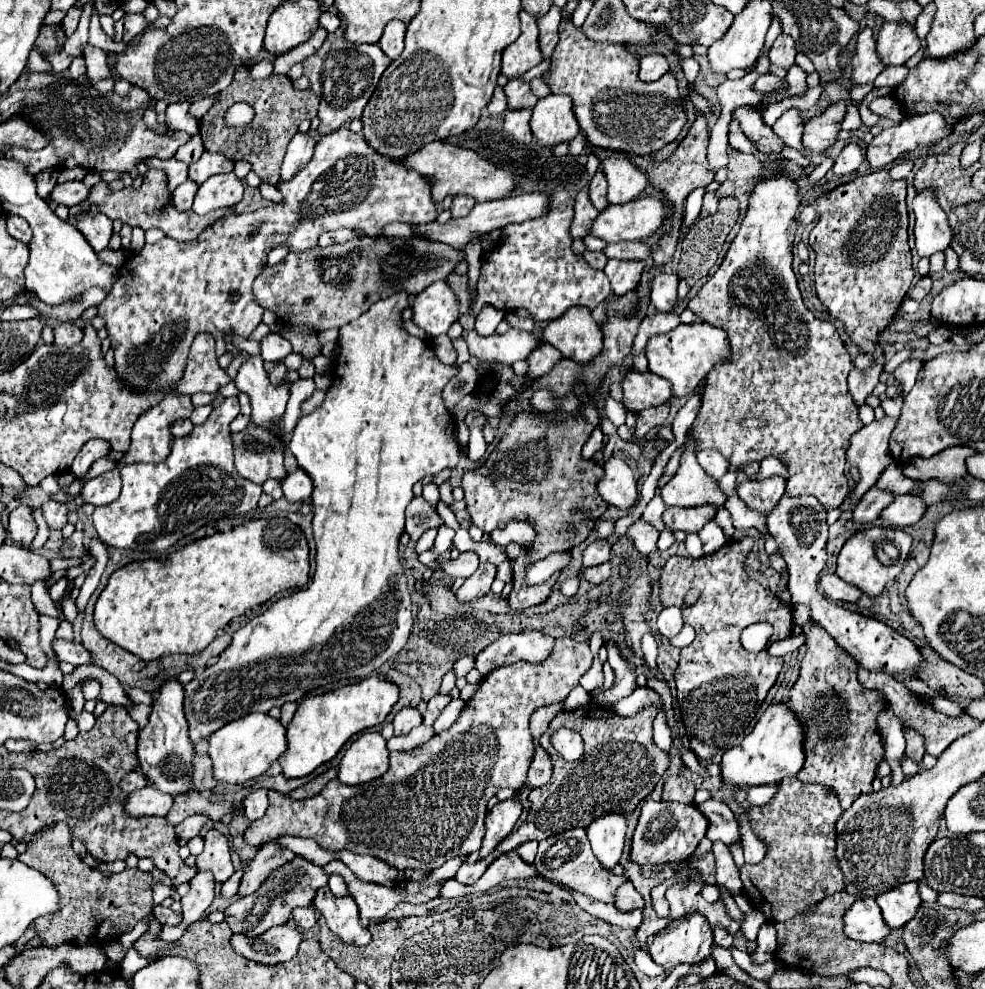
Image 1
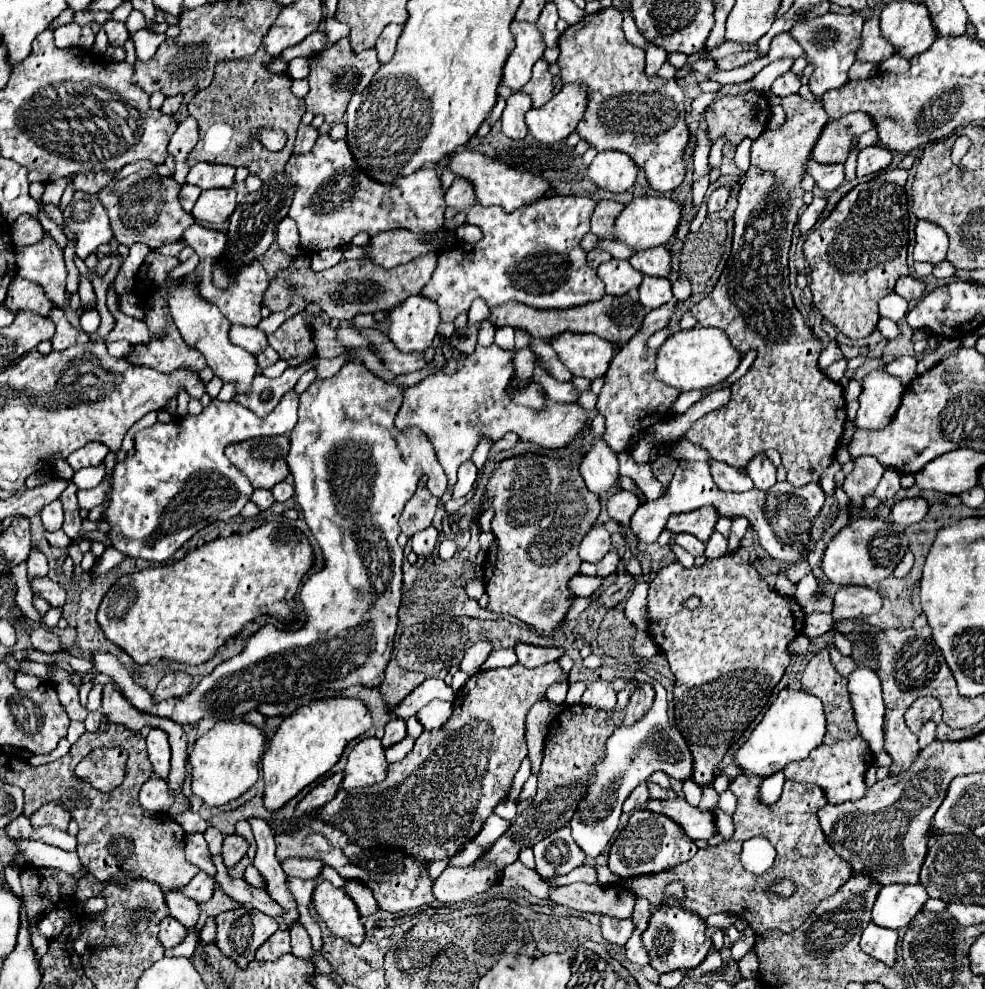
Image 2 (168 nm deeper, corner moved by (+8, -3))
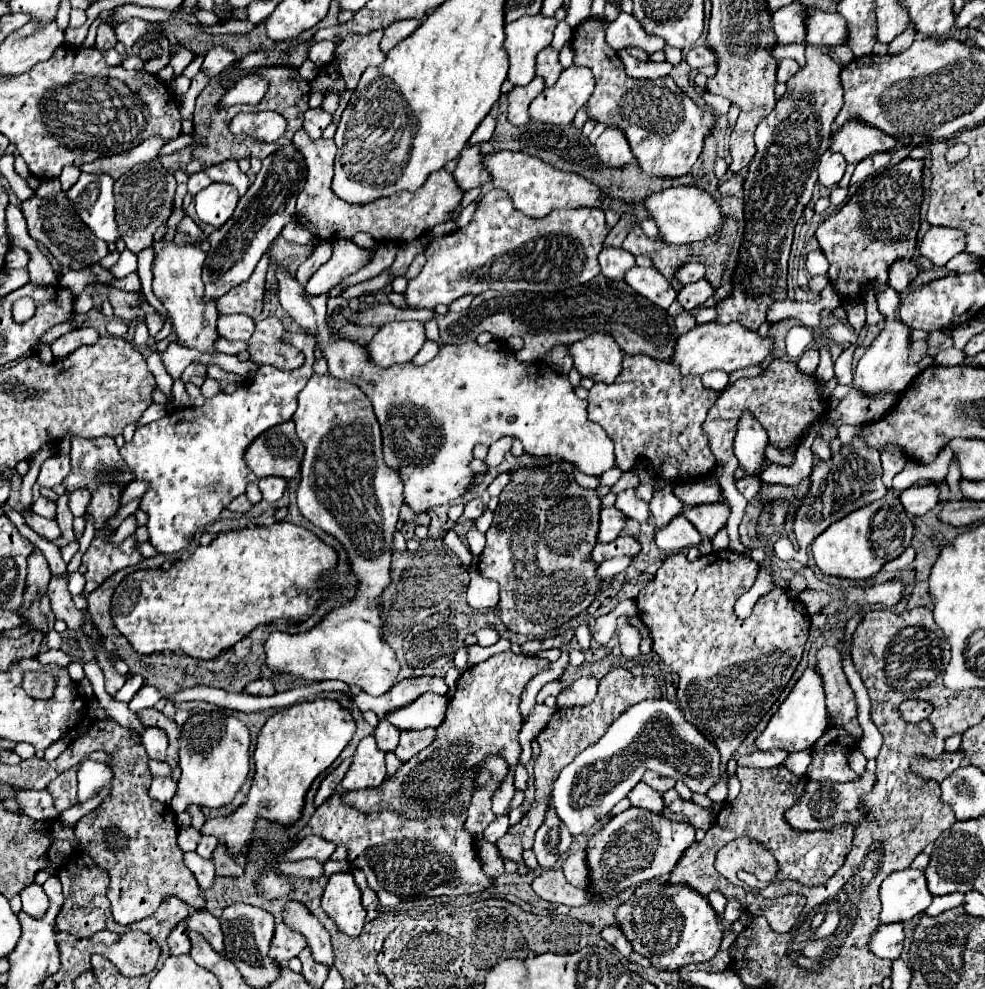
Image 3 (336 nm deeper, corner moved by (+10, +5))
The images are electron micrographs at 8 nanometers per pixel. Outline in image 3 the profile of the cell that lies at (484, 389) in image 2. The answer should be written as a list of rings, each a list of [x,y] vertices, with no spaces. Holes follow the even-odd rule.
[[[279,270],[277,280],[279,280],[281,306],[303,330],[307,330],[315,338],[317,346],[325,354],[325,360],[329,362],[329,372],[335,378],[357,384],[373,402],[373,410],[383,432],[385,462],[387,466],[399,470],[405,484],[403,492],[405,502],[415,512],[449,504],[461,494],[465,494],[473,476],[473,472],[467,468],[467,464],[473,460],[471,456],[473,446],[477,444],[491,446],[501,436],[517,436],[523,442],[527,454],[563,458],[575,464],[583,474],[599,476],[615,466],[615,452],[611,438],[605,434],[605,430],[599,424],[587,418],[587,400],[575,396],[573,386],[565,374],[559,374],[546,364],[543,364],[543,368],[549,368],[549,372],[546,369],[539,372],[535,364],[519,366],[515,356],[509,350],[505,350],[499,342],[489,342],[481,346],[475,340],[469,340],[467,344],[441,346],[439,354],[423,366],[413,366],[407,362],[389,368],[379,368],[371,360],[365,344],[339,336],[337,330],[327,326],[327,300],[329,300],[327,294],[309,296],[305,286],[299,284],[295,278],[291,278],[285,270]],[[433,424],[437,426],[441,436],[433,436]]]

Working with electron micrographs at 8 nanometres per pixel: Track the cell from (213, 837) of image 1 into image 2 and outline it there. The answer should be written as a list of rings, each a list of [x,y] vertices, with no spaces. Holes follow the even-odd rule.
[[[191,834],[191,836],[187,836],[185,854],[187,854],[187,860],[191,864],[195,864],[197,868],[201,868],[209,876],[215,876],[215,866],[211,862],[211,854],[209,854],[209,848],[207,848],[207,842],[205,842],[203,834]]]

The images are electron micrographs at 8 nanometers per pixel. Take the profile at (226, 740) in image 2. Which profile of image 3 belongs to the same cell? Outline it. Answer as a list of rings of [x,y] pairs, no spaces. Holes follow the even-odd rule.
[[[203,712],[191,716],[183,726],[179,738],[179,768],[181,778],[177,792],[171,800],[171,808],[179,814],[185,812],[187,804],[221,808],[233,800],[249,774],[249,728],[223,712]]]

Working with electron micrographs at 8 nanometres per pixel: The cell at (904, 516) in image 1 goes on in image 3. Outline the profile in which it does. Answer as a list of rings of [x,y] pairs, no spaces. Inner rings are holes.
[[[923,482],[923,484],[915,484],[903,490],[899,500],[907,516],[923,516],[931,508],[935,508],[935,504],[939,502],[939,490],[933,482]]]

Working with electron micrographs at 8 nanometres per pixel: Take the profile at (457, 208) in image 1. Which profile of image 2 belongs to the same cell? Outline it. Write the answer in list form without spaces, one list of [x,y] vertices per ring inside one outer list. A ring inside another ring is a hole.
[[[455,178],[455,182],[451,184],[451,188],[445,194],[445,202],[447,202],[447,206],[451,206],[459,212],[477,204],[473,182],[465,180],[465,178]]]

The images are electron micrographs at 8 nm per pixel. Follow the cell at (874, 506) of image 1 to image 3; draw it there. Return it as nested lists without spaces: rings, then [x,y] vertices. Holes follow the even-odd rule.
[[[889,448],[887,452],[881,452],[881,464],[883,464],[883,484],[891,488],[891,480],[897,472],[903,470],[907,462],[907,456],[899,452],[899,448]]]

